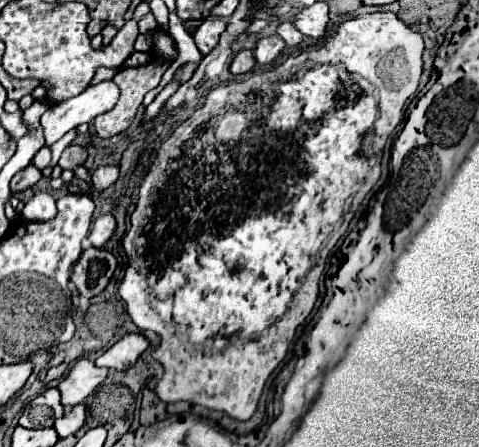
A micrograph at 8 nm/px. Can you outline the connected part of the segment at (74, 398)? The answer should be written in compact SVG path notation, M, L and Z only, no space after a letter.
M80 358L74 368L70 370L70 374L66 378L60 380L58 390L62 392L62 406L76 406L86 402L86 398L104 384L106 376L108 376L108 368L98 368L92 360L88 358Z

